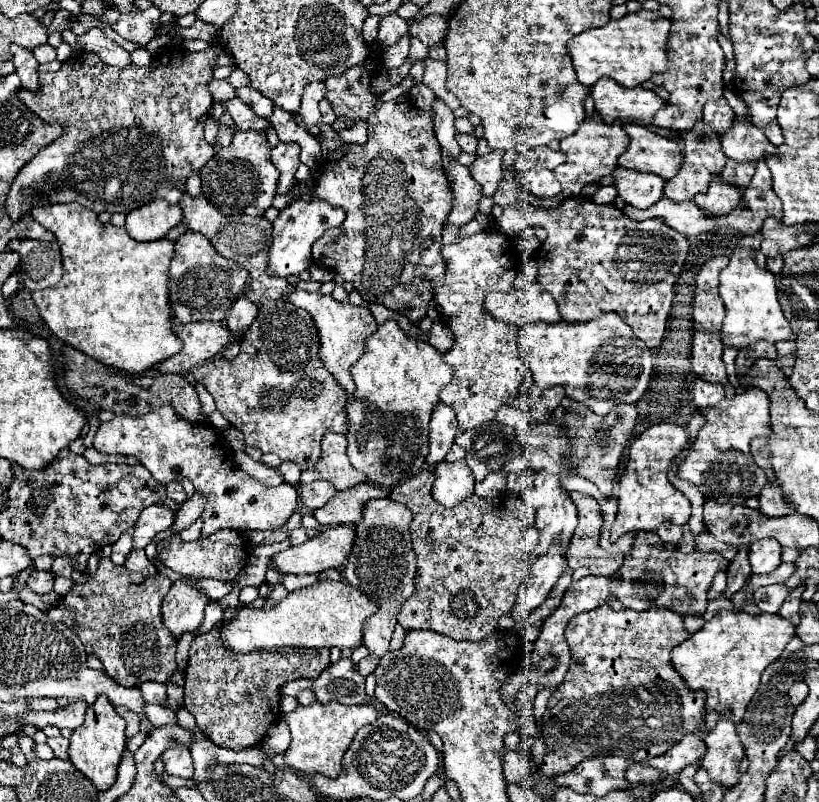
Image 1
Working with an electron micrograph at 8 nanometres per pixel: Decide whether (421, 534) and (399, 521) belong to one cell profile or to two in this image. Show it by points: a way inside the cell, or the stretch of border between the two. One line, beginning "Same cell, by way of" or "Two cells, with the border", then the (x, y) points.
Two cells, with the border (388, 498), (407, 505), (414, 515), (410, 530), (413, 547), (417, 556), (415, 592), (403, 603), (399, 611)

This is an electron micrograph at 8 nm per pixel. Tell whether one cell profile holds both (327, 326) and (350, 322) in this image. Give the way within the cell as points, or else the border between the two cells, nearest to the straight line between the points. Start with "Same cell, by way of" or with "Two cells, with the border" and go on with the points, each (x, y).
Same cell, by way of (340, 324)

